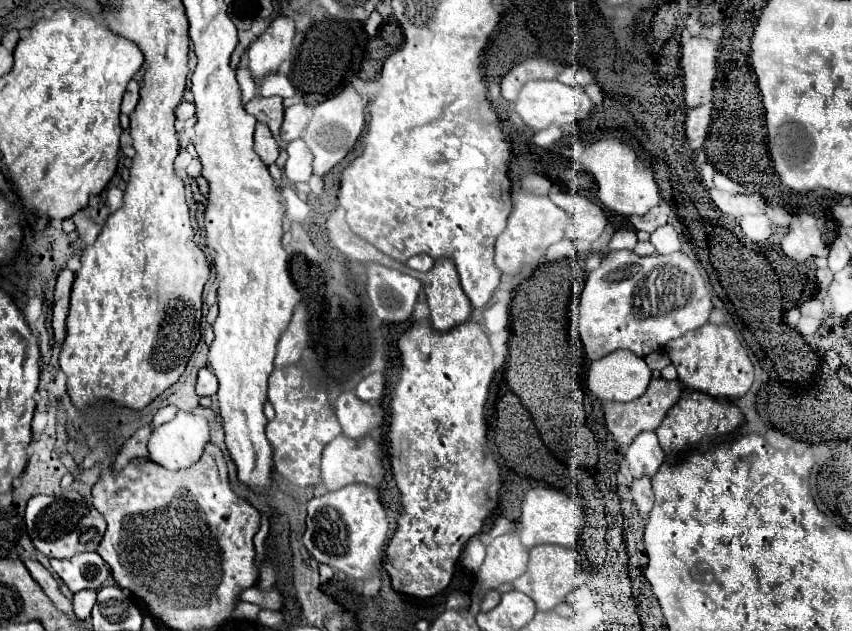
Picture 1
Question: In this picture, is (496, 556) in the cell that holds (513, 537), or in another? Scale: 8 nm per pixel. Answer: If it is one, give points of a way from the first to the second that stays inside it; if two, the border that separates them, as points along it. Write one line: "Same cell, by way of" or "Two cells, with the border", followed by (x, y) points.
Same cell, by way of (504, 560)

